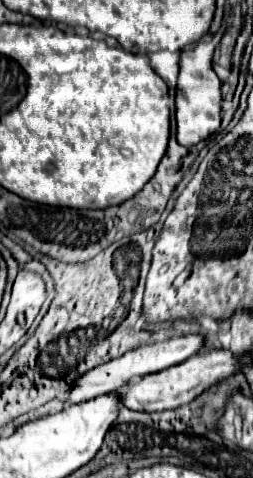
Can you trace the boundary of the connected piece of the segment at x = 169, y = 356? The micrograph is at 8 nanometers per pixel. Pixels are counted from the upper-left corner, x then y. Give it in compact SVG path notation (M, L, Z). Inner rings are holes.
M181 335L181 337L171 337L167 341L161 341L161 343L151 343L151 345L145 345L137 351L131 351L131 353L125 353L123 357L119 359L113 359L109 363L103 363L95 369L91 369L87 375L79 377L79 381L75 381L73 389L71 389L71 395L69 395L69 401L71 403L83 403L83 401L89 401L89 399L95 399L99 395L107 395L107 393L119 393L119 391L125 391L127 383L129 381L135 381L151 371L161 371L161 369L167 369L175 363L181 363L185 361L187 357L195 355L199 349L201 349L201 343L203 343L203 337L201 335Z

